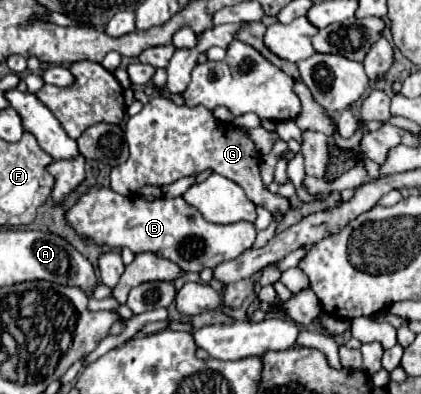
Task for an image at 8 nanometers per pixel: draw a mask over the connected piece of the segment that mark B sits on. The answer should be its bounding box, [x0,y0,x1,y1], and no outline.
[65,186,255,272]

